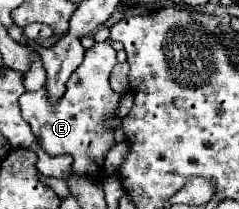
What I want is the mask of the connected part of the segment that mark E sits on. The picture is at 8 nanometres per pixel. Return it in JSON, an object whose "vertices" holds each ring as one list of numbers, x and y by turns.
{"vertices":[[109,41,97,43,87,49,83,63,69,77,67,91,57,105,51,105,45,89,35,93,23,93,19,97,19,107,23,119,31,125,35,137,39,137,39,145,49,155,71,155,73,157,73,173,85,175,89,179,97,179,103,173,103,157,115,145,111,129,103,127,105,117,115,117,121,95,117,95,109,85,109,73,115,67,115,49]]}

